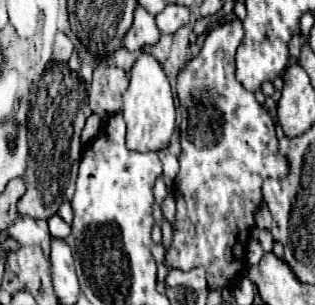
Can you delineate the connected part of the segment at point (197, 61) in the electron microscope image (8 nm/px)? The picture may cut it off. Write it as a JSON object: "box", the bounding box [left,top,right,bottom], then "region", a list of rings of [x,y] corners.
{"box":[166,18,288,288],"region":[[[234,18],[208,32],[200,52],[188,60],[176,78],[176,94],[180,108],[184,112],[180,132],[182,132],[182,154],[180,154],[180,174],[176,178],[174,200],[178,206],[176,222],[172,226],[172,246],[166,250],[166,264],[178,270],[188,270],[188,266],[202,266],[206,270],[208,284],[234,288],[244,274],[246,264],[242,264],[242,254],[246,252],[246,242],[250,228],[254,226],[254,212],[262,202],[262,182],[266,178],[282,178],[288,172],[288,158],[280,156],[278,138],[274,134],[274,122],[270,114],[256,102],[254,94],[248,92],[234,76],[236,64],[234,54],[244,38],[242,22]]]}

